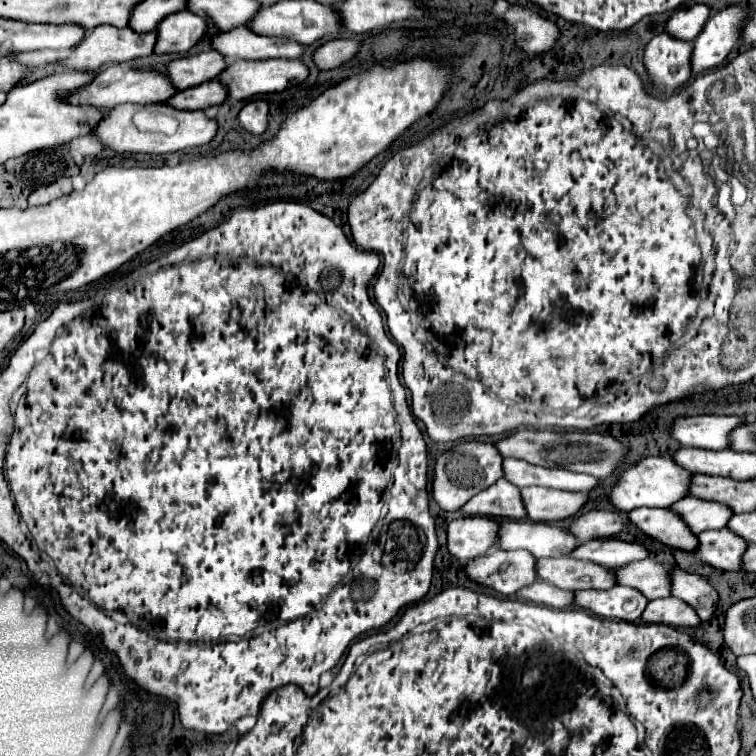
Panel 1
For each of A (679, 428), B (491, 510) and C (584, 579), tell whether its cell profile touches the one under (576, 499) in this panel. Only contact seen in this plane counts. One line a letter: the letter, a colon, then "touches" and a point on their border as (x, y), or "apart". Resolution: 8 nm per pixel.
A: apart
B: touches (524, 503)
C: apart

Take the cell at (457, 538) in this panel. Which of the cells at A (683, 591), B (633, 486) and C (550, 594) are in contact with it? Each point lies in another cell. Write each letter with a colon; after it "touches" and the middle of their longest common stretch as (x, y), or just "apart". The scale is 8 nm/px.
A: apart
B: apart
C: apart

